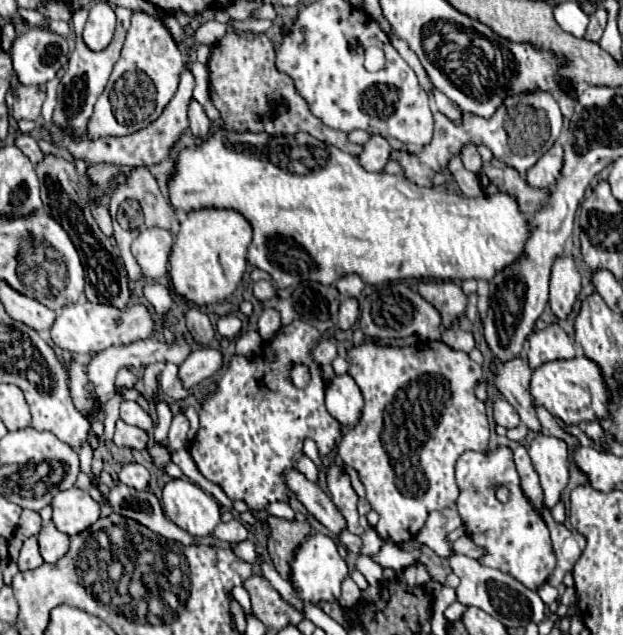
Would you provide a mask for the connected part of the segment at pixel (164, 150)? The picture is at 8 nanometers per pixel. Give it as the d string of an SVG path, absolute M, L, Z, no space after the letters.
M183 69L181 73L181 81L179 81L179 89L175 93L175 97L169 101L167 109L159 115L159 119L155 119L151 125L147 125L145 129L133 133L133 135L123 135L123 137L99 137L99 139L89 139L87 135L77 135L73 129L53 129L51 133L51 141L61 147L67 149L73 157L77 159L85 159L89 163L95 161L105 161L105 163L117 163L121 167L151 167L157 165L161 161L165 161L173 149L173 145L179 141L179 137L189 129L189 119L187 119L187 105L193 99L193 87L195 87L195 79L193 73L189 69Z

